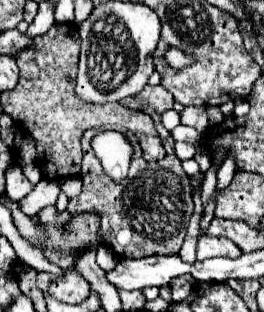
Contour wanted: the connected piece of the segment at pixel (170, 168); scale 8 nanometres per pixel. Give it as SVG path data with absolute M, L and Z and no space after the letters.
M146 85L138 95L122 99L120 105L128 109L144 111L154 119L154 127L164 143L166 157L156 163L146 163L140 157L132 157L128 177L116 185L114 181L106 179L106 173L100 167L100 161L92 151L92 145L90 145L92 137L82 137L82 151L84 151L82 169L80 169L82 193L70 199L68 211L82 213L84 209L98 209L102 217L104 241L108 241L106 247L112 249L118 257L176 255L182 247L186 227L194 211L194 201L192 201L192 189L190 189L188 175L184 173L180 159L174 155L174 139L160 123L162 111L172 109L172 95L160 85L156 87Z

